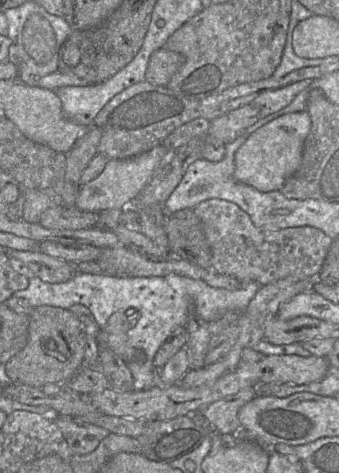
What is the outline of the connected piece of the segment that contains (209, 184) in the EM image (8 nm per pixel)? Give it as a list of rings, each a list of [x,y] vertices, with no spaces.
[[[249,128],[233,142],[225,145],[225,156],[219,162],[211,162],[200,158],[189,165],[182,180],[169,196],[163,208],[168,213],[190,208],[197,203],[214,198],[222,187],[234,188],[233,149],[242,144],[250,136]]]

